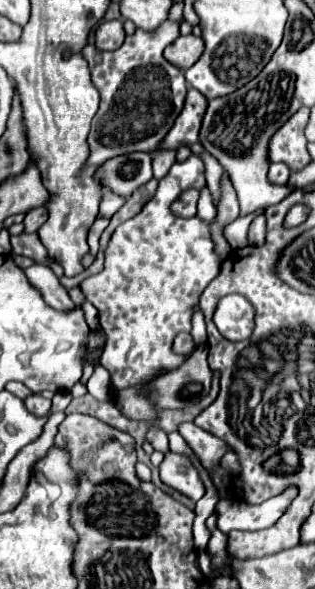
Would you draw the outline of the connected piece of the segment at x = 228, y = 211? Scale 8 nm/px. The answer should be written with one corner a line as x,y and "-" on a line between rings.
223,173
221,175
221,197
217,203
217,215
211,221
211,237
215,243
215,251
219,253
219,257
225,257
229,253
229,243
223,235
223,229
235,221
239,217
239,203
237,203
237,195
233,185
229,183
229,177

